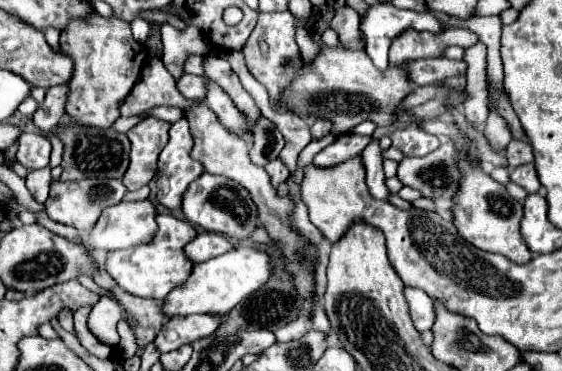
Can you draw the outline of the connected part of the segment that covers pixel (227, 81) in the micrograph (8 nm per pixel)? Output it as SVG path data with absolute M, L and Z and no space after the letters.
M208 55L204 59L204 71L206 71L206 77L210 81L218 83L232 97L232 101L236 103L236 107L242 109L250 121L258 119L258 115L260 115L258 107L254 105L252 97L244 91L238 75L232 71L230 63L224 57L210 57Z

